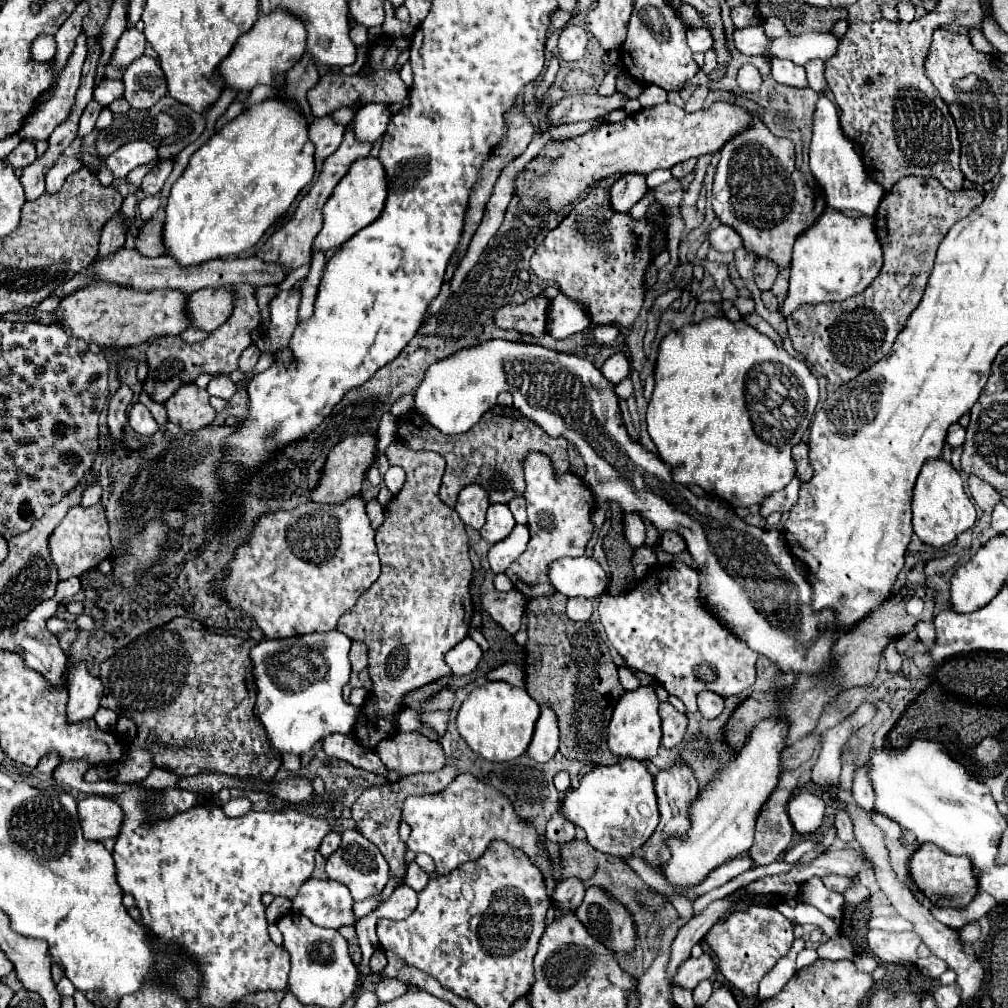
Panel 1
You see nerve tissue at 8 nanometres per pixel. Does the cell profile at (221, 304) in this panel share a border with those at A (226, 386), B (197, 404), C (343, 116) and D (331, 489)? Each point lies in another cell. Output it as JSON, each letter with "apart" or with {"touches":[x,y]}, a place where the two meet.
{"A":"apart","B":"apart","C":"apart","D":"apart"}

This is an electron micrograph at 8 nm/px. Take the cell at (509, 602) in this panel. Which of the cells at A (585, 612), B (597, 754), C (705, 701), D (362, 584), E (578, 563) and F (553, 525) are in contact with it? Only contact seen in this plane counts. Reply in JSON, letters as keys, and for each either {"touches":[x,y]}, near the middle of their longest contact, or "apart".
{"A":"apart","B":{"touches":[524,609]},"C":"apart","D":"apart","E":"apart","F":{"touches":[521,592]}}

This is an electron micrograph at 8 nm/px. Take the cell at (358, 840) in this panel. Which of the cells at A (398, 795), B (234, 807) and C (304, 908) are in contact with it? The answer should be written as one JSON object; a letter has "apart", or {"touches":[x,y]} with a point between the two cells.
{"A":{"touches":[377,847]},"B":"apart","C":{"touches":[345,885]}}

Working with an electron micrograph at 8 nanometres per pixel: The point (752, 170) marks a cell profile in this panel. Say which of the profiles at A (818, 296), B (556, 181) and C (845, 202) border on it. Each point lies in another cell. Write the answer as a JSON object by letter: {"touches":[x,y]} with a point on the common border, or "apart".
{"A":{"touches":[802,232]},"B":{"touches":[739,132]},"C":{"touches":[820,188]}}

